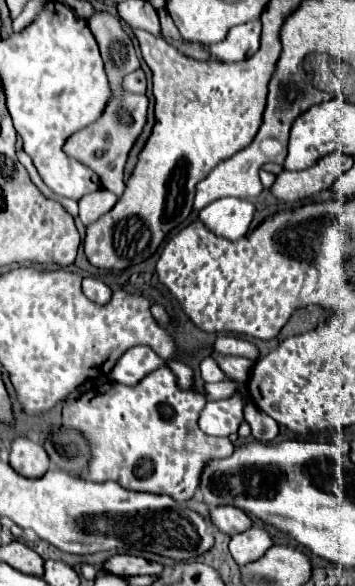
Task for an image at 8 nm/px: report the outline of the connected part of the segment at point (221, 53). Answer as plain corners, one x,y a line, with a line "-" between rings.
259,20
231,28
225,40
211,46
207,44
207,52
211,52
215,58
223,62
237,62
253,56
257,52
257,42
259,42

